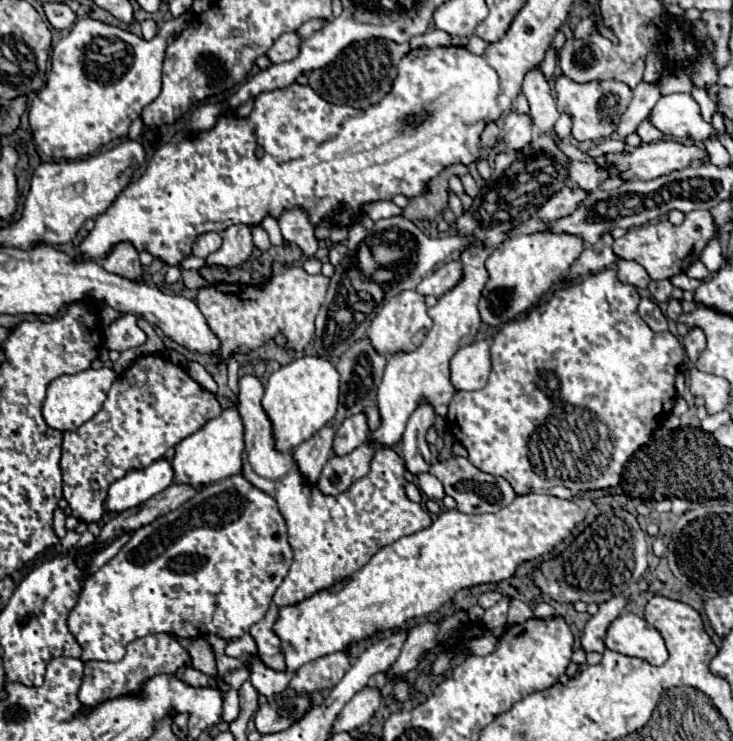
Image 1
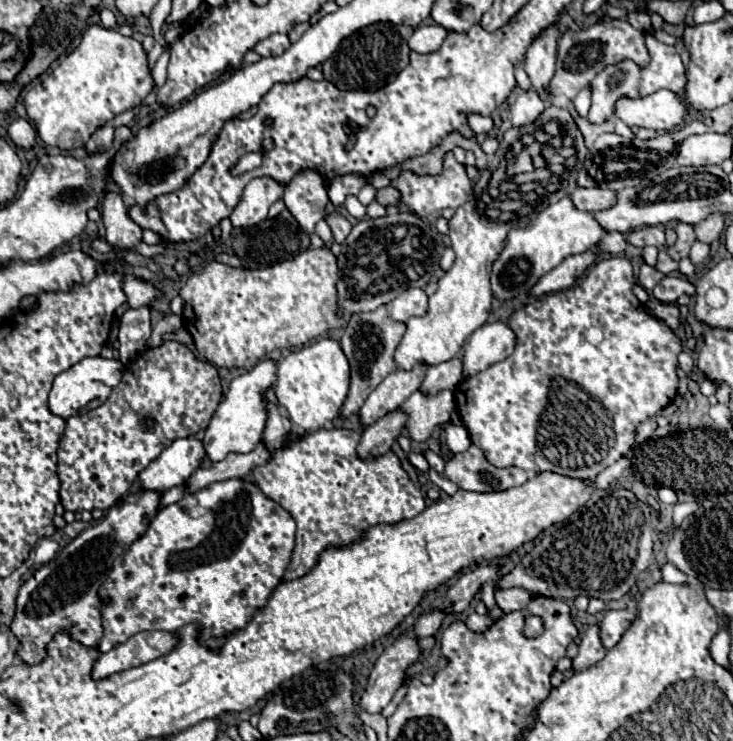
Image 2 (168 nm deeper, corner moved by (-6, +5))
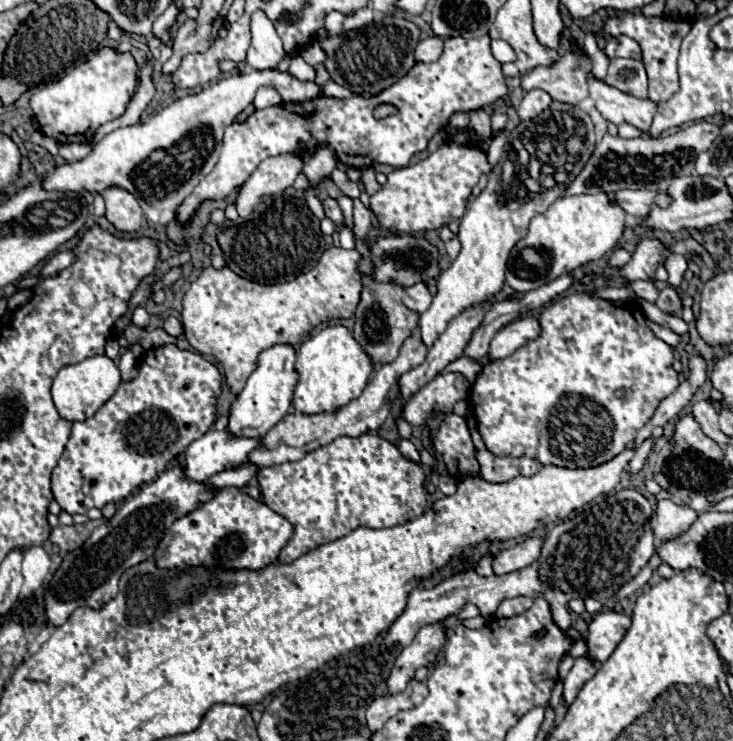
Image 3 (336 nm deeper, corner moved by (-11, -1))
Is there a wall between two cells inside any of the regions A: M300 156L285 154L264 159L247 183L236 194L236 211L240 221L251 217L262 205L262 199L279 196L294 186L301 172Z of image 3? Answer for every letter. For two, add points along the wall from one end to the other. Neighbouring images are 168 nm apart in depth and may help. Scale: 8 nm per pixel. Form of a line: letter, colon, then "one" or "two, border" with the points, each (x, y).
A: one

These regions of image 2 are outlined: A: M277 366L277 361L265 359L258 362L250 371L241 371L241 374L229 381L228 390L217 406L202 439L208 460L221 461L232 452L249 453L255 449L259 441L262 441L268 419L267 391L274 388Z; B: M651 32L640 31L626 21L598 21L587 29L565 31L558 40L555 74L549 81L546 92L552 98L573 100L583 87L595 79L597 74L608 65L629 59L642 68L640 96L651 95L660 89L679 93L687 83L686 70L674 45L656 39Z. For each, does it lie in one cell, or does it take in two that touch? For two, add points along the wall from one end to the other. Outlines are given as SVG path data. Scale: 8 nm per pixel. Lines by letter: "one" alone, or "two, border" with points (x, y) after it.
A: one
B: two, border (645, 32), (644, 45), (648, 52), (649, 60), (641, 67)

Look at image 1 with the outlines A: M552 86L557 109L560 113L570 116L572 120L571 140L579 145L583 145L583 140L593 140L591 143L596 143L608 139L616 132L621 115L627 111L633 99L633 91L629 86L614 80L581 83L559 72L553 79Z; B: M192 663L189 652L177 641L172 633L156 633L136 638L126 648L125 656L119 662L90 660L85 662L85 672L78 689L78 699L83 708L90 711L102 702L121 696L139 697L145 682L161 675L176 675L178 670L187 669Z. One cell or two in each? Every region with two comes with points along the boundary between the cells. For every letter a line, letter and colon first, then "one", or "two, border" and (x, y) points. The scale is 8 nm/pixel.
A: one
B: one

